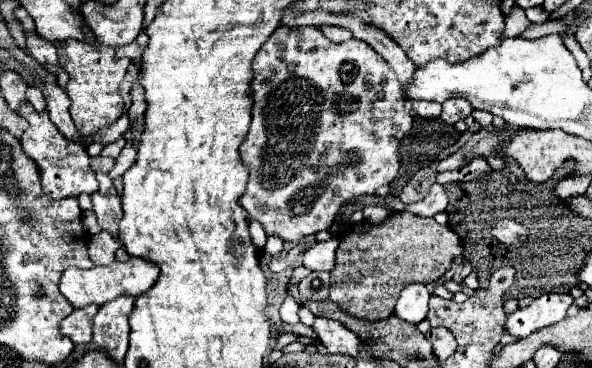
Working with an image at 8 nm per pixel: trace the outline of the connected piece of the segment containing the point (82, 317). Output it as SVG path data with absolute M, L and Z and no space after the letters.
M89 304L89 308L75 308L63 322L61 322L61 334L71 338L75 344L91 342L91 324L93 316L97 314L97 306Z

